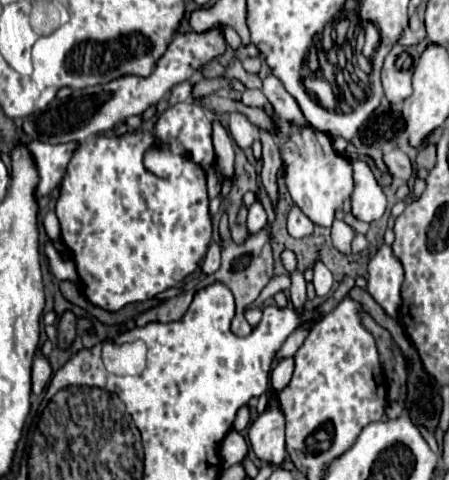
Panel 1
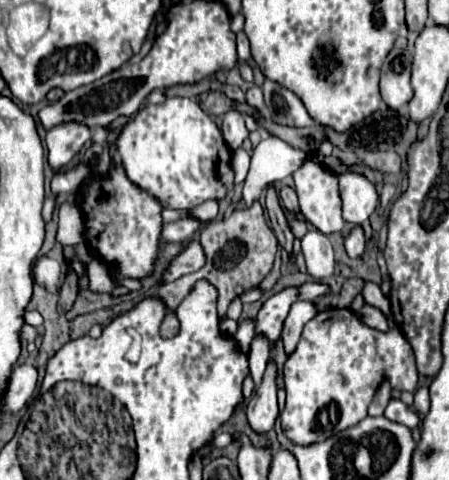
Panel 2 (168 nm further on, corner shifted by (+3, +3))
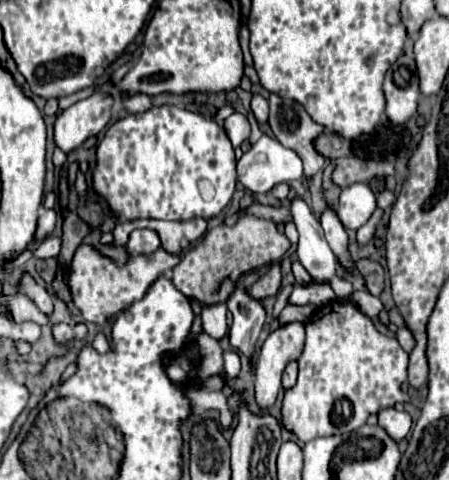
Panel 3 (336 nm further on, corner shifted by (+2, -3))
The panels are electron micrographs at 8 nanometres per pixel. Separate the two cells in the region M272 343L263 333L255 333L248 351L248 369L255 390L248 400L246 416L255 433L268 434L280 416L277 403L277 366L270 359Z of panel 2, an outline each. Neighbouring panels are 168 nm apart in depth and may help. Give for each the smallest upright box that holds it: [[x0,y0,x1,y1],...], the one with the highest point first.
[[248,333,272,388],[247,359,280,434]]

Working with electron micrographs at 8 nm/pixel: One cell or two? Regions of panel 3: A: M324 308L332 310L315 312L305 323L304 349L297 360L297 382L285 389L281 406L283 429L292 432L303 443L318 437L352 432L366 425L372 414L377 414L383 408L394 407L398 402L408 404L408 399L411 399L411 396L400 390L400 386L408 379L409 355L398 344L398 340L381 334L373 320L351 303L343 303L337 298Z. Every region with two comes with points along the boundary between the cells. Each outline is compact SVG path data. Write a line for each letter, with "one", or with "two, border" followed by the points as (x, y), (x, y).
A: one

